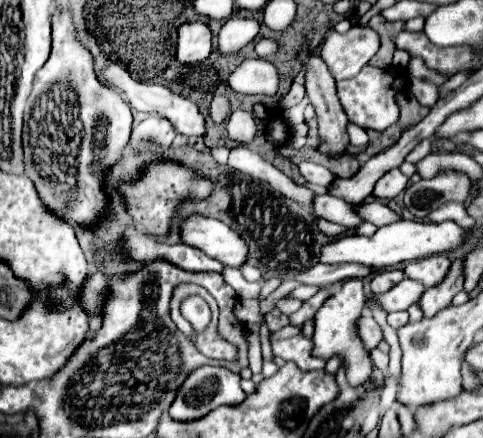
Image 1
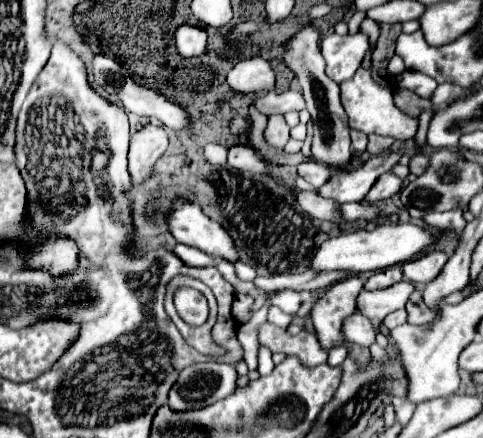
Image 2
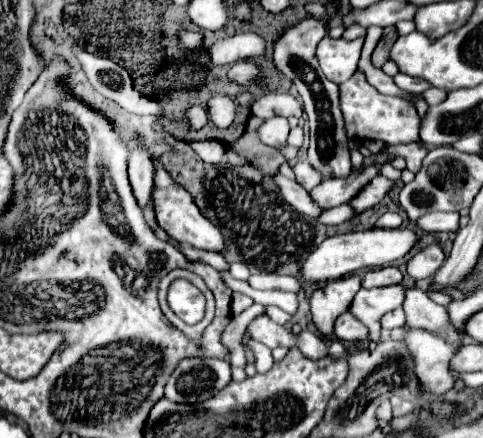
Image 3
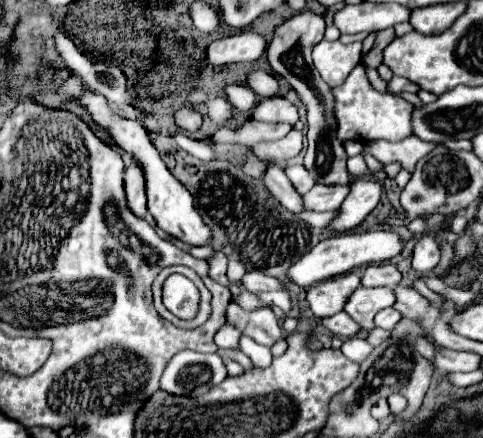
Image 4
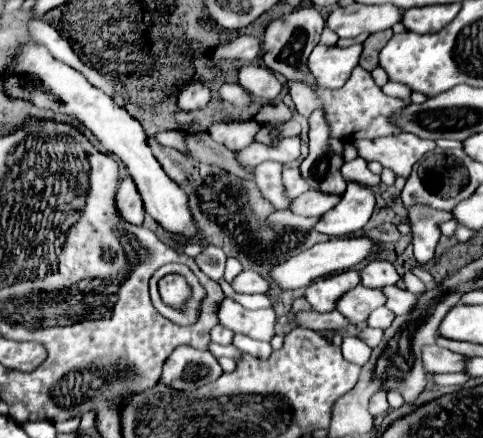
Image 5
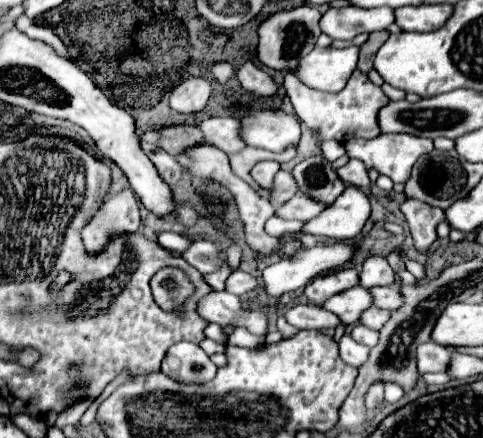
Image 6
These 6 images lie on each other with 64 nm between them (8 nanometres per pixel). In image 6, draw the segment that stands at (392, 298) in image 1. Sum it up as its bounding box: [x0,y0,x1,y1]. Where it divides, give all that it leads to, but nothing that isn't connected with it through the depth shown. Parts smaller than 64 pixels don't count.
[322,286,372,326]

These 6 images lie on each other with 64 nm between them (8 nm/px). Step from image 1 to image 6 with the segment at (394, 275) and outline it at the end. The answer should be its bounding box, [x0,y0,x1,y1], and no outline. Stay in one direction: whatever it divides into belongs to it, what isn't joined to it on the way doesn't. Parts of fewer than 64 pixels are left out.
[360,256,394,286]

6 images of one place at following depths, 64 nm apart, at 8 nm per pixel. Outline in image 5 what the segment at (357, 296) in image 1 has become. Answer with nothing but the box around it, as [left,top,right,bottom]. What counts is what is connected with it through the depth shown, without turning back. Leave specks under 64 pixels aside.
[306,270,360,312]

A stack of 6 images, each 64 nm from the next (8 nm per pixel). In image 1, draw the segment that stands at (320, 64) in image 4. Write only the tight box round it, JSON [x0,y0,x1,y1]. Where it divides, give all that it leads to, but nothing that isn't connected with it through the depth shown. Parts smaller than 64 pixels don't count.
[320,26,378,80]

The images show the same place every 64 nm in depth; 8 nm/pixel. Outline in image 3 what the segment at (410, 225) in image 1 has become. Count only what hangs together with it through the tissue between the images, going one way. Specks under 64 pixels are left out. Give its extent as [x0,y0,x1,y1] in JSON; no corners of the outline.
[300,228,416,282]

